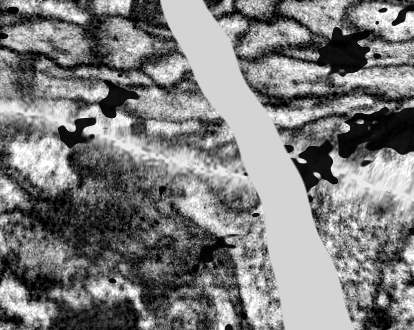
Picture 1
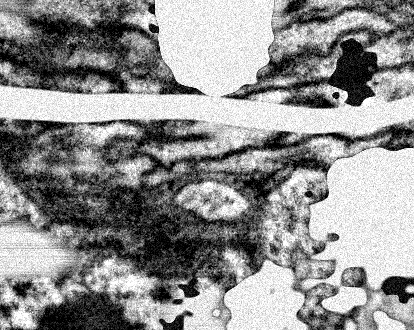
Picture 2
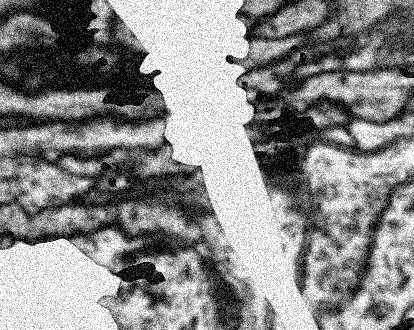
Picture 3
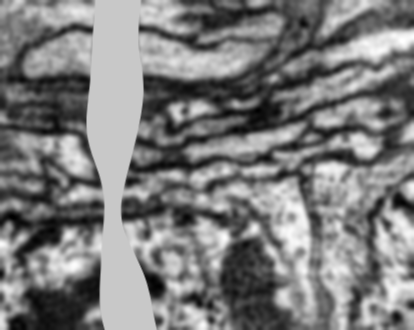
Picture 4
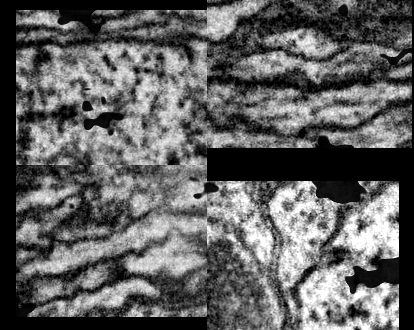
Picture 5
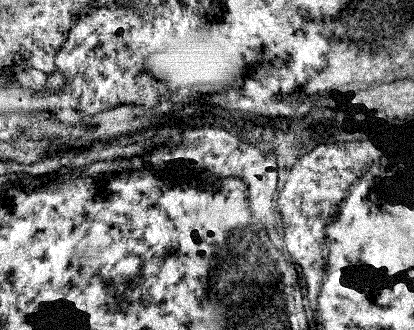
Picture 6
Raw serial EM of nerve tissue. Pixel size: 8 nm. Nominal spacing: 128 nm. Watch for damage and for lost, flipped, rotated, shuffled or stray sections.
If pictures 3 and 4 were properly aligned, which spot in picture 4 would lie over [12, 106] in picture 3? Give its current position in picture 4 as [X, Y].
[26, 87]

